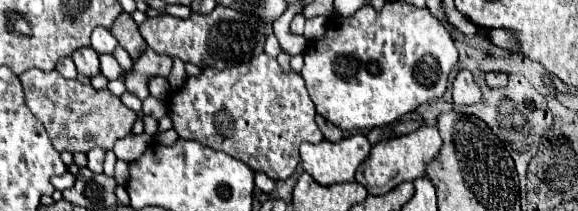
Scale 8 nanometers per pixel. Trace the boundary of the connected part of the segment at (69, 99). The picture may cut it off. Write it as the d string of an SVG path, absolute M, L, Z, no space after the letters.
M29 70L23 72L19 78L23 84L27 106L43 122L53 148L59 152L67 150L73 154L89 152L91 148L111 150L115 140L131 134L131 126L137 120L137 114L129 110L107 88L95 90L89 82L83 84L79 80L65 80L55 70Z

